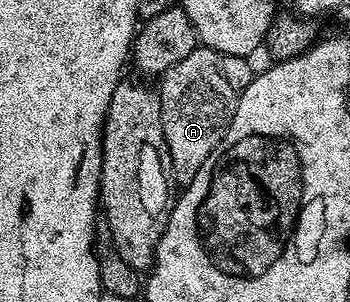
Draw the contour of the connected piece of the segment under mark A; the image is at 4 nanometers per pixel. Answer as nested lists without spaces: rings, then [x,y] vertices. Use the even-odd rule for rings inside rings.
[[[200,44],[190,56],[178,60],[167,72],[159,75],[164,150],[173,175],[195,171],[197,165],[205,162],[214,148],[218,148],[222,136],[230,128],[238,92],[226,84],[226,76],[220,71],[220,59],[221,55],[216,51]]]

